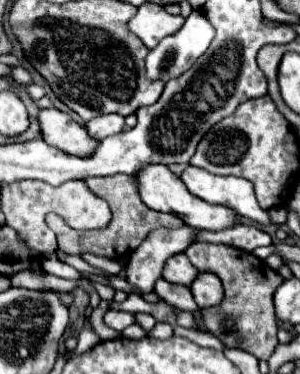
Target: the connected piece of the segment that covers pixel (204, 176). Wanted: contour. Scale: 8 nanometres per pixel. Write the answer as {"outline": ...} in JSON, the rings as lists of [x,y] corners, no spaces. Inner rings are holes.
{"outline":[[[188,165],[180,175],[190,193],[198,195],[208,203],[218,203],[234,209],[238,215],[248,217],[262,225],[272,225],[270,215],[258,205],[254,187],[242,177],[220,177],[200,167]]]}

